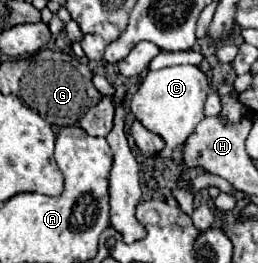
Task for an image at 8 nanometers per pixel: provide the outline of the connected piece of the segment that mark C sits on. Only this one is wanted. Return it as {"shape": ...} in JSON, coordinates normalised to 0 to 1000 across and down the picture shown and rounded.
{"shape":[[[678,247],[616,270],[570,270],[531,354],[508,376],[508,422],[523,430],[531,460],[562,475],[562,490],[632,521],[640,567],[616,582],[624,605],[655,612],[671,589],[671,567],[686,567],[779,468],[779,452],[795,445],[787,399],[795,399],[802,354],[810,354],[810,300],[756,247]]]}

